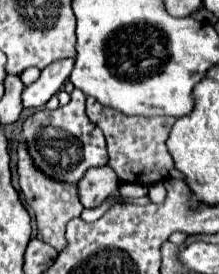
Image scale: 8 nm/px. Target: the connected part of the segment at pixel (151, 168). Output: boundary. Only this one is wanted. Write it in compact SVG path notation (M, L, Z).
M87 96L85 112L87 112L89 120L93 124L97 124L105 134L107 152L109 152L107 166L111 166L117 172L119 182L151 186L151 184L165 182L167 178L171 178L171 170L175 170L175 162L173 162L165 142L167 142L171 126L175 124L173 118L167 118L167 116L153 116L153 118L123 116L117 110L101 106L91 96Z

